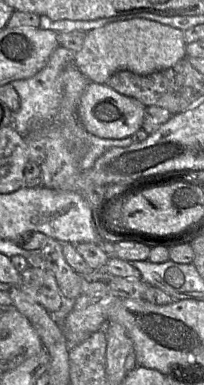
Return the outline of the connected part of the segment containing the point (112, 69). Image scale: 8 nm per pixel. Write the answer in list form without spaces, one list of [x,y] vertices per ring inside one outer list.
[[[126,18],[88,31],[82,48],[74,55],[74,63],[91,82],[103,84],[121,70],[149,75],[172,67],[187,56],[186,46],[184,31],[179,28],[142,18]]]

